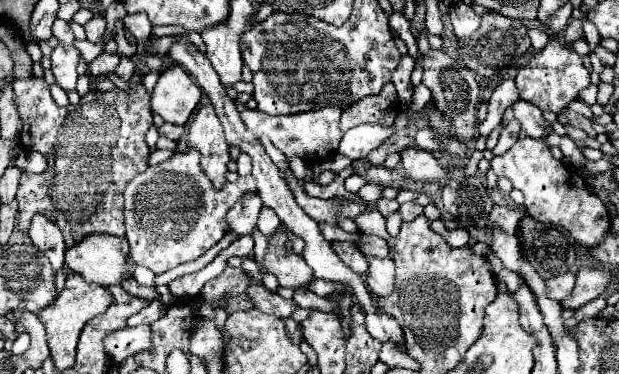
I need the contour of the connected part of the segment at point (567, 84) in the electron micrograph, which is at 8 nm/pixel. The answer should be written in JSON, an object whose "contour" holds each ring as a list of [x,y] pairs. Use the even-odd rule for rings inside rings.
{"contour":[[[549,41],[525,67],[519,69],[515,83],[521,99],[541,107],[543,111],[561,111],[571,101],[579,99],[579,91],[589,85],[589,71],[583,67],[583,61],[575,51],[567,49],[559,41]]]}

